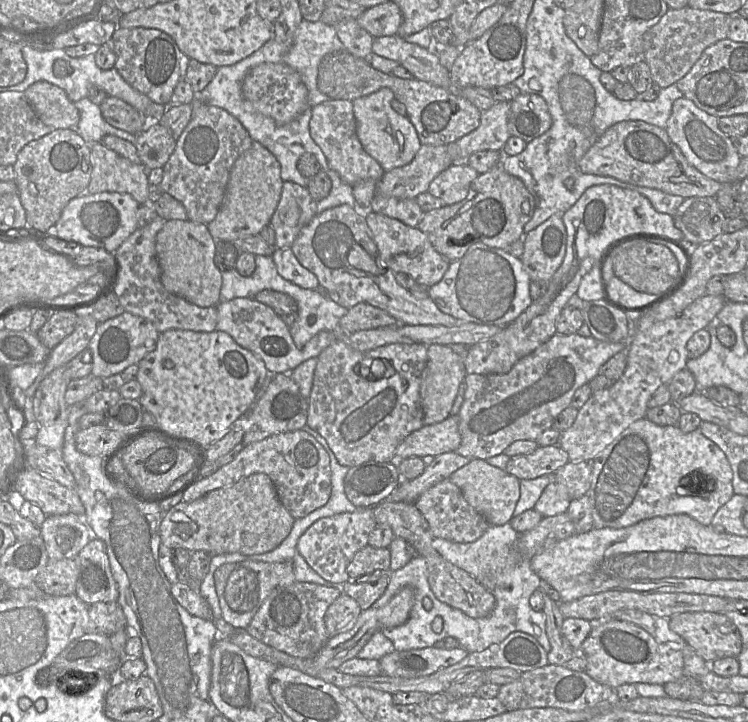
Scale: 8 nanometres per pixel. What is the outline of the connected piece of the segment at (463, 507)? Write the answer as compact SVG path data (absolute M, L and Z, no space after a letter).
M449 478L427 489L414 505L427 521L434 538L470 543L478 540L490 526L487 520L466 501L461 490Z

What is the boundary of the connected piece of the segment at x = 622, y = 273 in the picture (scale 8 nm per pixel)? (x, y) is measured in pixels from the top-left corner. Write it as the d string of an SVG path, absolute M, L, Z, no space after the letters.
M632 240L619 246L612 253L612 267L615 276L633 289L659 296L672 289L682 276L674 254L666 246L651 240Z

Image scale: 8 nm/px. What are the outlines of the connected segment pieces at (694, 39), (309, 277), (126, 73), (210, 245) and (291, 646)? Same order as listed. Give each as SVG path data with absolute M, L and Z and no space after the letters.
M686 6L668 9L657 24L643 36L644 61L650 68L653 82L660 88L676 84L701 57L703 51L728 38L732 15Z
M274 248L271 257L277 272L285 280L304 289L318 288L317 277L299 263L291 248Z
M117 28L112 36L116 54L115 68L134 89L153 102L168 105L176 85L186 78L190 58L165 32L153 28Z
M168 220L156 236L155 250L159 262L160 279L165 289L199 307L220 303L221 271L214 263L216 240L207 225L187 220Z
M297 582L275 588L263 601L246 631L263 642L294 657L312 659L329 639L324 616L328 607L342 594L337 587Z

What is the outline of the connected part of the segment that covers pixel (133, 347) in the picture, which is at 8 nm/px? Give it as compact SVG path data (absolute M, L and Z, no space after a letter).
M129 312L100 323L88 348L92 353L91 374L106 378L118 374L127 367L138 364L157 345L159 332L152 322Z

